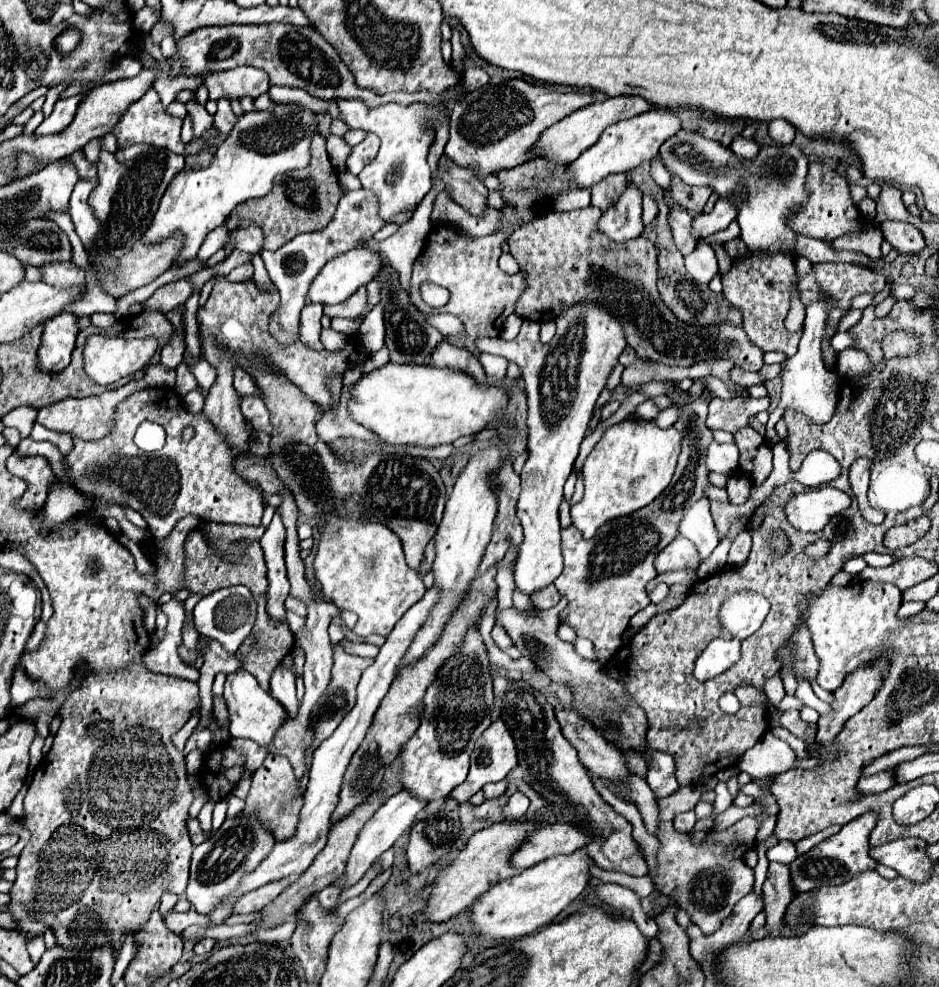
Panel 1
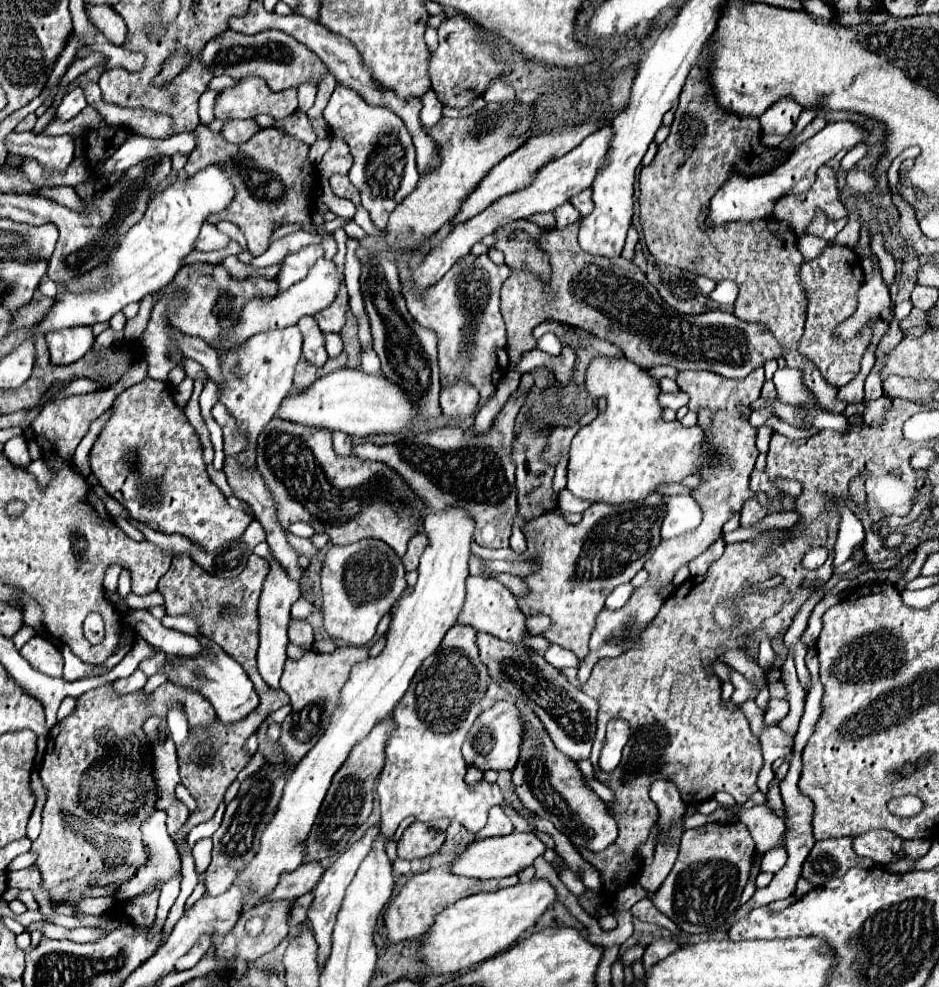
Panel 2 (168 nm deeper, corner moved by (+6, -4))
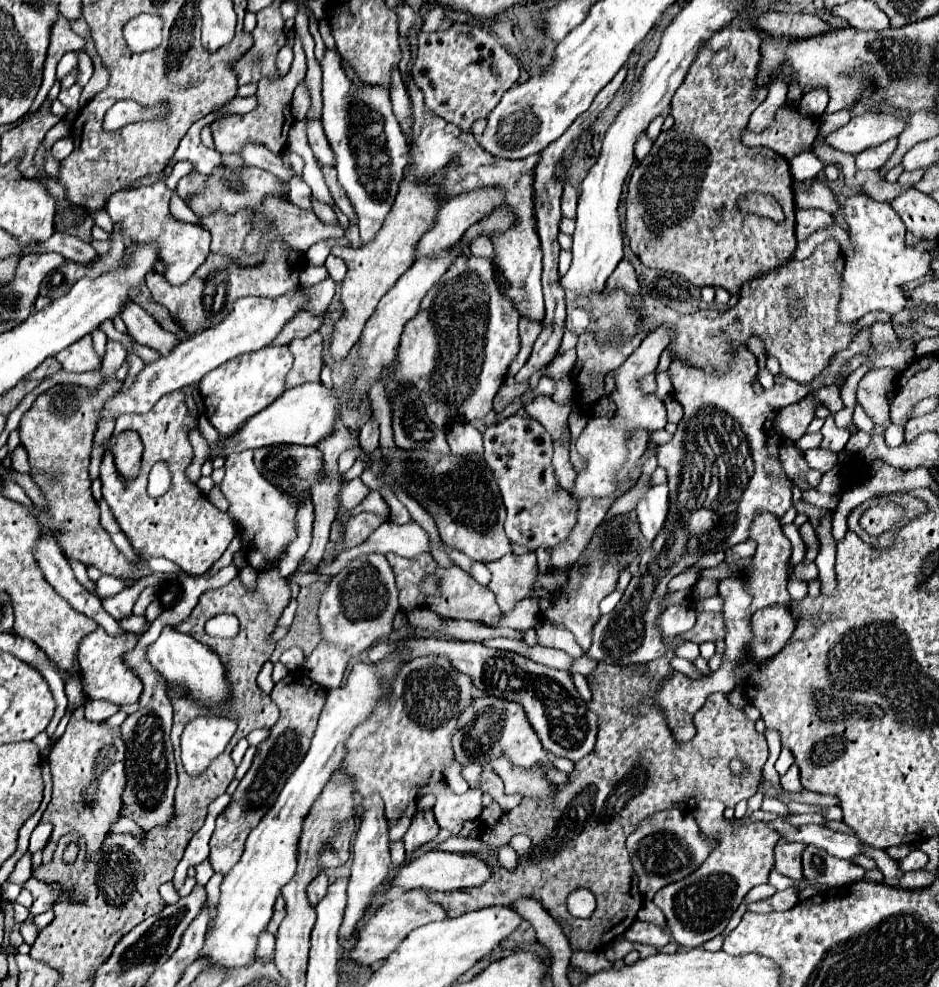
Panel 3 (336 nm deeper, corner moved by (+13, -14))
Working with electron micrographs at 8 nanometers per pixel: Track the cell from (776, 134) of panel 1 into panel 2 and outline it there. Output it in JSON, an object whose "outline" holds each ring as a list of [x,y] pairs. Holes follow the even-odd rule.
{"outline":[[[783,97],[779,101],[775,101],[761,117],[761,131],[763,133],[777,133],[777,135],[787,135],[793,131],[799,113],[801,113],[801,105],[791,99],[791,97]]]}

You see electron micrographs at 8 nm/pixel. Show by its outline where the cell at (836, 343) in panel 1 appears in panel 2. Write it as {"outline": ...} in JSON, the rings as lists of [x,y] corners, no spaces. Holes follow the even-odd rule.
{"outline":[[[873,265],[873,271],[869,275],[865,275],[863,285],[857,293],[857,301],[859,301],[859,307],[857,307],[855,315],[849,321],[845,321],[843,325],[839,325],[839,329],[837,329],[837,339],[839,341],[845,341],[845,339],[853,337],[869,317],[879,315],[885,307],[891,305],[889,287],[881,277],[881,267],[879,265]]]}

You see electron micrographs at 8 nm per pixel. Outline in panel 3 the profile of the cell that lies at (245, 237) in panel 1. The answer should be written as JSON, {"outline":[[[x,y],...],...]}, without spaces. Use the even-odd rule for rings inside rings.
{"outline":[[[160,179],[150,187],[138,187],[132,191],[114,193],[106,203],[106,211],[114,223],[122,225],[122,233],[128,243],[146,243],[146,241],[154,239],[154,243],[158,243],[158,251],[166,265],[164,277],[174,285],[182,285],[206,261],[206,257],[210,253],[210,233],[206,229],[202,229],[200,225],[176,221],[168,209],[170,193],[172,191],[168,191],[164,187],[164,179]]]}

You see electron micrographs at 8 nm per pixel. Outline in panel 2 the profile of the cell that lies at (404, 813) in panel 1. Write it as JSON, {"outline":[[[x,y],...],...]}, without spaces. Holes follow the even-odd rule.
{"outline":[[[371,827],[371,829],[367,829],[365,835],[363,835],[363,839],[355,841],[355,843],[353,843],[345,853],[341,853],[339,859],[325,871],[325,875],[321,877],[321,881],[317,883],[317,887],[315,887],[315,891],[313,891],[315,899],[313,899],[313,903],[311,903],[309,911],[307,911],[307,917],[309,917],[309,921],[311,921],[311,927],[313,927],[317,945],[319,945],[319,951],[317,951],[319,969],[323,969],[323,965],[325,965],[329,953],[331,953],[331,933],[333,933],[333,925],[335,925],[337,911],[339,911],[341,901],[343,901],[343,897],[345,897],[345,889],[347,889],[349,883],[353,881],[353,877],[355,877],[355,873],[357,873],[361,861],[363,861],[365,855],[369,853],[371,843],[373,843],[373,839],[375,839],[377,835],[381,835],[381,827]]]}

